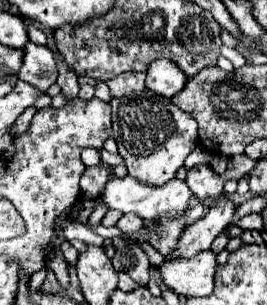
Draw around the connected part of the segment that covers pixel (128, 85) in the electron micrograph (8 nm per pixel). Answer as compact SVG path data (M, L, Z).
M122 73L114 79L110 79L106 85L110 87L112 97L124 97L130 93L142 93L144 79L146 79L146 73Z

